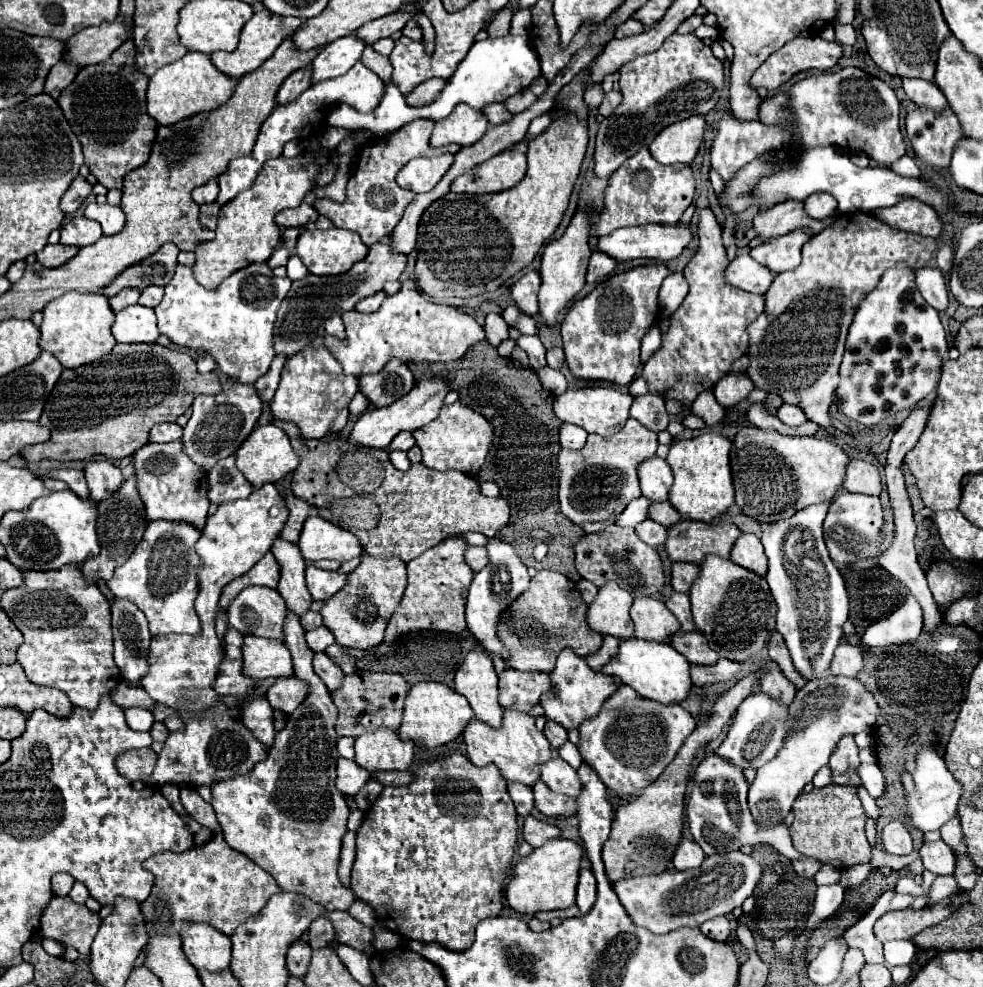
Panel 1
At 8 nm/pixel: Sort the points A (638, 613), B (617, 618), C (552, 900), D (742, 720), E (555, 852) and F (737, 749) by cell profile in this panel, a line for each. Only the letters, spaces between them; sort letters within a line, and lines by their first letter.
A
B
C E
D F

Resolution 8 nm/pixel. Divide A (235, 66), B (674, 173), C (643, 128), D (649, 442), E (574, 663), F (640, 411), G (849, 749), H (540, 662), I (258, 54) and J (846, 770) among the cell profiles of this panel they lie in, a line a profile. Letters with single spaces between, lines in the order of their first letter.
A I
B
C
D
E
F
G J
H

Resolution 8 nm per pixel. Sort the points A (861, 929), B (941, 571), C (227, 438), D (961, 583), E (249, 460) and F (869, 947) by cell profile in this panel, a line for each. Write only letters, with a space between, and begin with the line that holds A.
A F
B D
C
E

